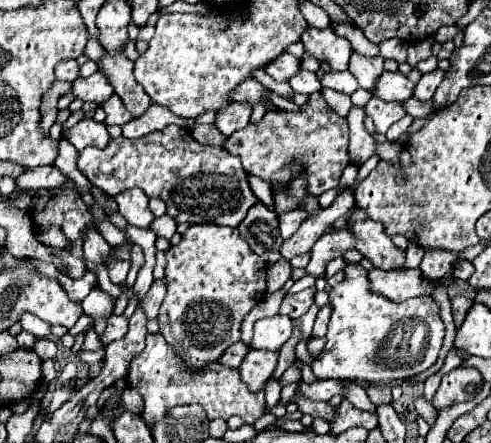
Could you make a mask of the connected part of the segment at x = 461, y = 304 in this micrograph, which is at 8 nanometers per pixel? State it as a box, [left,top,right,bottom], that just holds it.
[451,297,473,327]

